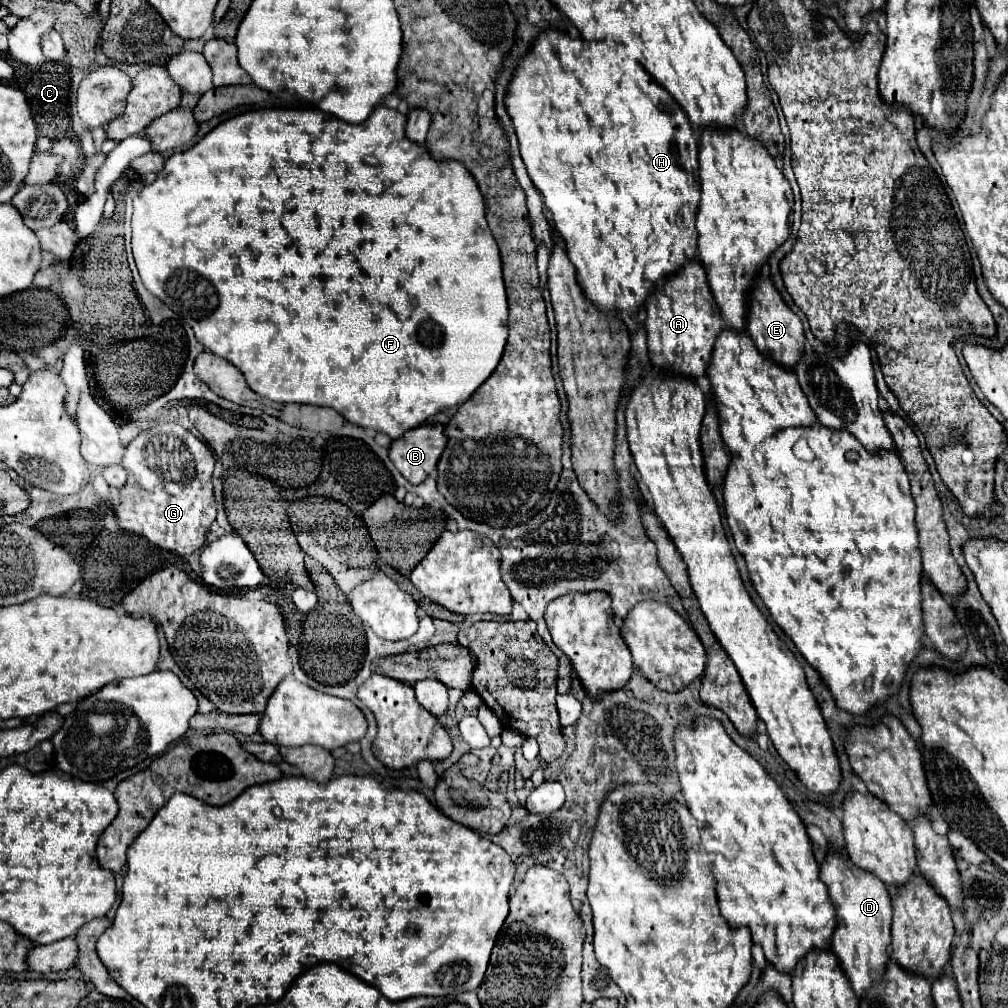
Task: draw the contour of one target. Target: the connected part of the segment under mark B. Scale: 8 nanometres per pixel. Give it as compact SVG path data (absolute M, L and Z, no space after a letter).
M422 425L422 427L416 427L410 433L406 431L406 435L402 439L392 441L392 445L390 445L390 461L394 463L394 467L412 485L418 485L418 483L422 483L436 469L436 463L438 463L442 451L444 451L444 447L446 447L444 427L442 425Z

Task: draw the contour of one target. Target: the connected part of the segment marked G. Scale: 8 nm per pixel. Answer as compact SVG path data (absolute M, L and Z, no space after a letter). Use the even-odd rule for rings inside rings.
M176 423L150 427L130 441L122 457L122 467L126 469L128 479L120 489L120 503L114 507L114 515L122 531L144 537L152 545L174 551L178 555L190 555L206 545L208 529L216 519L216 501L212 491L214 457L196 435Z

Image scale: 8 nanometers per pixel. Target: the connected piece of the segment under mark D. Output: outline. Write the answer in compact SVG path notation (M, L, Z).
M830 847L822 865L820 879L828 885L830 899L836 907L836 929L832 935L832 951L836 953L840 967L852 983L852 989L860 997L864 987L870 987L874 979L882 977L888 963L886 947L890 945L890 923L892 923L892 903L890 893L884 883L870 871L858 869L846 851Z

